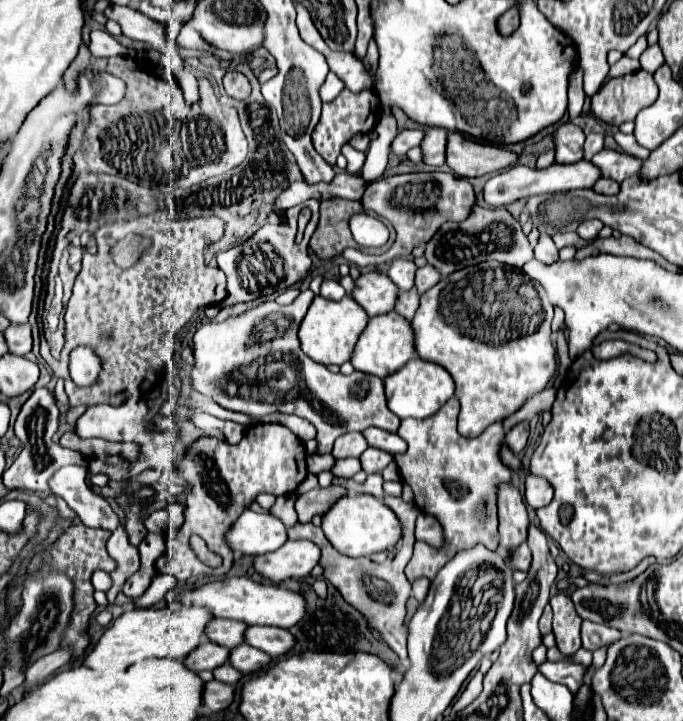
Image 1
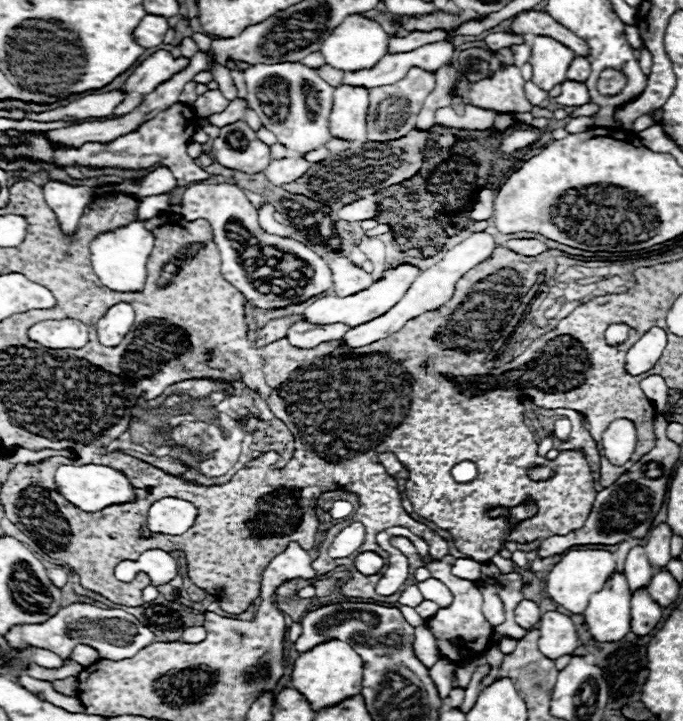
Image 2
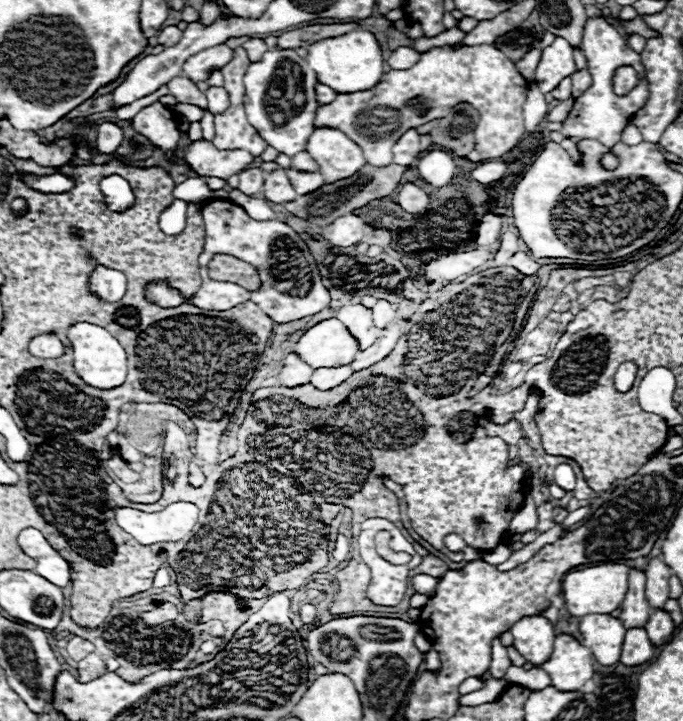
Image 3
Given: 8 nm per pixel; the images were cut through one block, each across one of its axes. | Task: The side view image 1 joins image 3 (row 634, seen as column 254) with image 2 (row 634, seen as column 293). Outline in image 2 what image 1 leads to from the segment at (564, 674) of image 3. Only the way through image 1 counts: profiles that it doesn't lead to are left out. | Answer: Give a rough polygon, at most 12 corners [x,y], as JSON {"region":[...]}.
{"region":[[560,612],[542,614],[540,652],[550,660],[574,654],[578,634]]}

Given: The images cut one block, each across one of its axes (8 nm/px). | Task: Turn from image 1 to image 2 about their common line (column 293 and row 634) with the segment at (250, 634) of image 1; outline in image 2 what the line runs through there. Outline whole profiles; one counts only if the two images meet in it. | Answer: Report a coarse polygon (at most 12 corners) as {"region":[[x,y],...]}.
{"region":[[646,588],[632,596],[630,630],[650,634],[662,618],[662,608]]}

